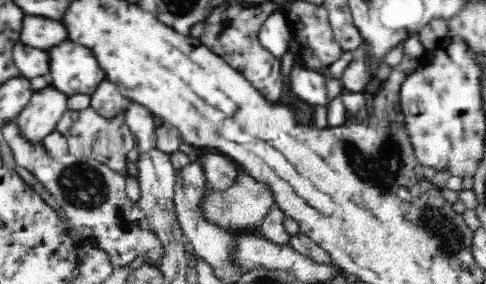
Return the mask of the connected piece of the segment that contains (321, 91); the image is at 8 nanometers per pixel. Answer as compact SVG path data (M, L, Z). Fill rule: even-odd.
M297 58L290 73L292 92L299 99L316 107L330 102L327 98L326 80L316 70L309 69Z

